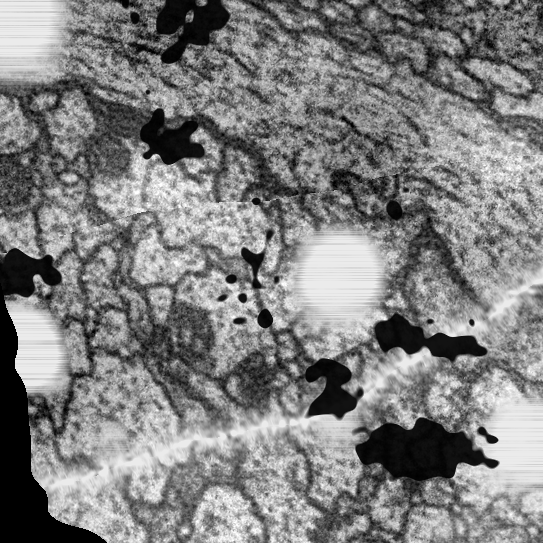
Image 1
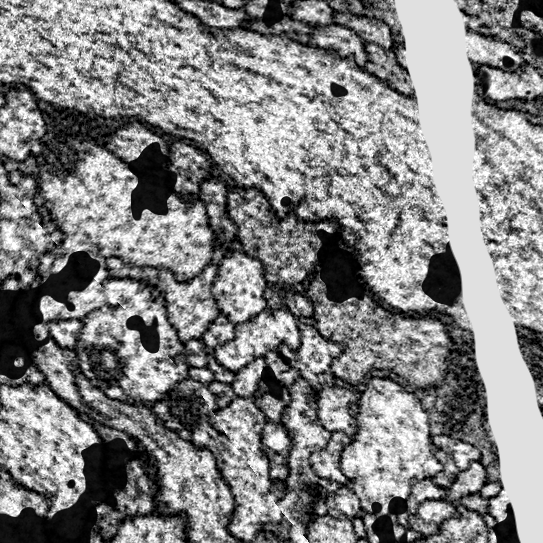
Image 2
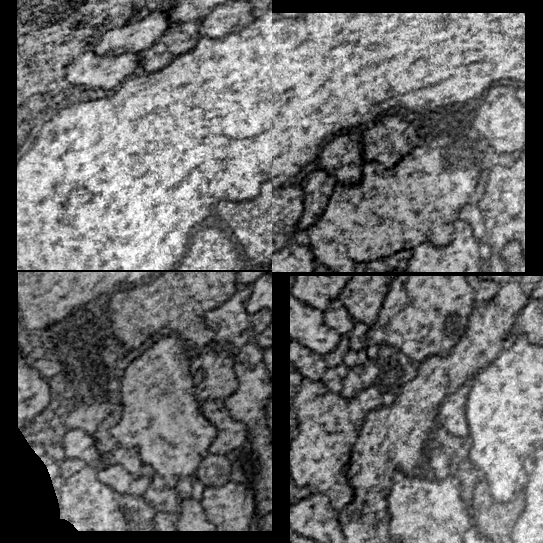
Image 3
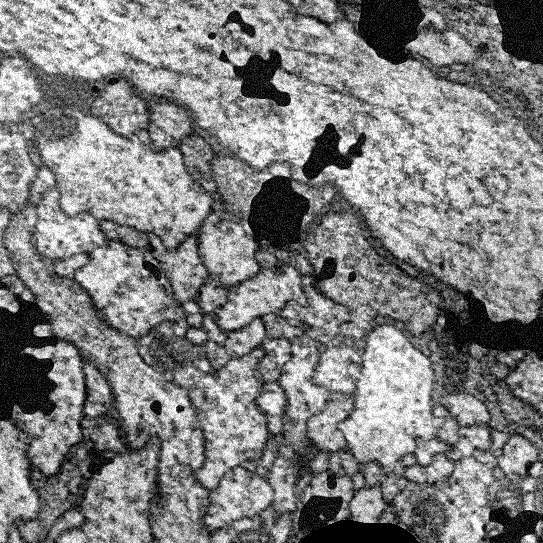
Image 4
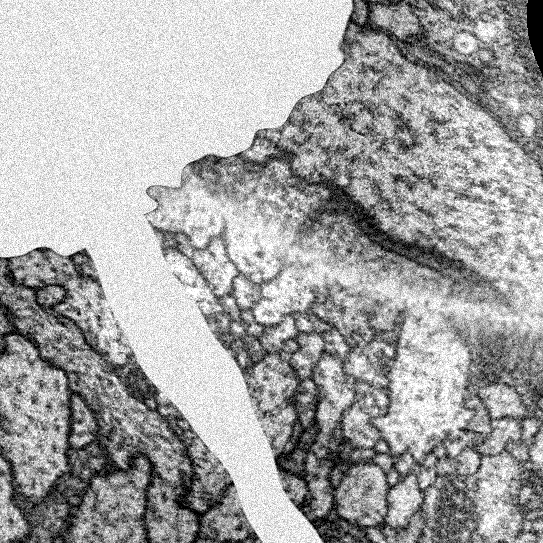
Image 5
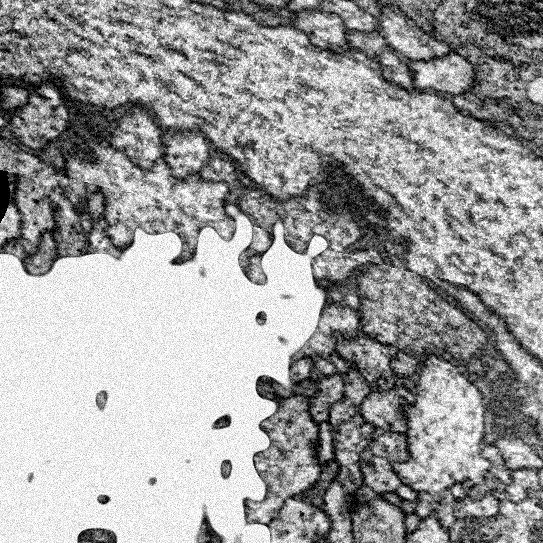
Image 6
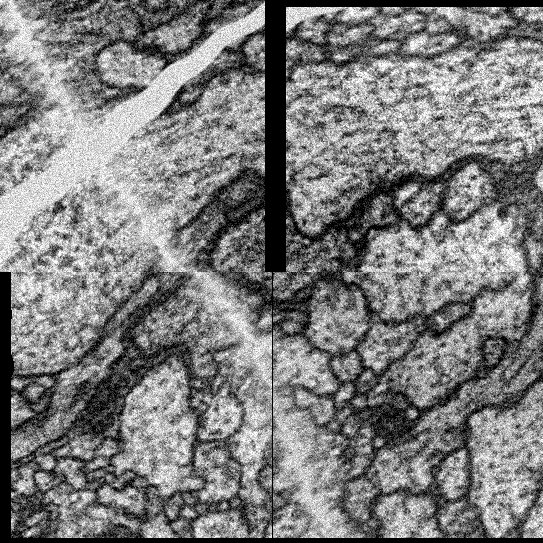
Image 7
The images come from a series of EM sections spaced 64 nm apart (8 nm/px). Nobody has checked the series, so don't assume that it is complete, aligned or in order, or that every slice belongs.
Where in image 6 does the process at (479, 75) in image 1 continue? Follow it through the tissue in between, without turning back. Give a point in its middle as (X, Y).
(402, 32)

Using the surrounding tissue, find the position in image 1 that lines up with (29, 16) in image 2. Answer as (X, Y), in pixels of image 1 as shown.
(84, 15)

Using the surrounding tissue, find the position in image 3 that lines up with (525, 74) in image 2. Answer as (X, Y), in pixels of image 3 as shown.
(82, 65)

